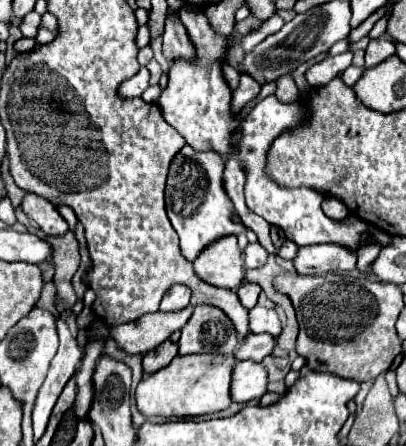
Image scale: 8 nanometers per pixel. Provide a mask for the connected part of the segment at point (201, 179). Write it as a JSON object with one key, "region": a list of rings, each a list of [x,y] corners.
{"region":[[[185,145],[171,161],[165,187],[165,205],[169,221],[179,235],[181,255],[187,261],[195,261],[197,255],[219,237],[247,231],[245,225],[231,221],[235,209],[223,189],[223,163],[225,161],[217,153],[199,153],[193,151],[189,145]]]}

